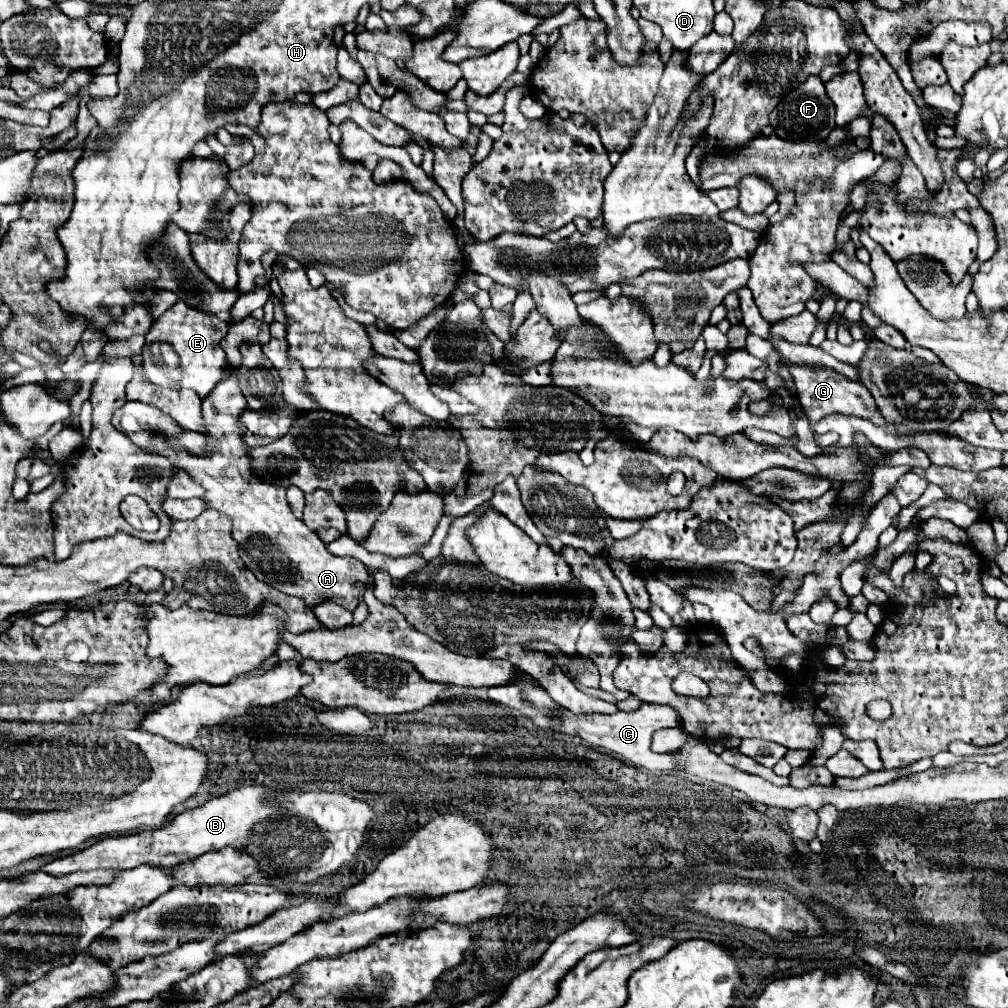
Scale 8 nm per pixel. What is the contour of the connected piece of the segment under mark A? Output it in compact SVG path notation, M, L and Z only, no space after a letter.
M244 318L242 322L230 324L228 336L224 338L224 352L228 356L228 370L222 382L212 390L208 398L202 400L202 416L204 416L204 434L208 436L206 458L192 458L190 452L168 446L162 436L154 438L156 442L144 448L148 454L166 456L172 462L174 470L184 470L192 480L204 486L204 496L200 498L206 508L220 512L232 520L232 538L238 542L238 554L248 570L256 574L260 582L288 594L302 598L308 608L314 608L326 600L356 600L354 586L372 584L368 570L364 564L352 556L334 556L328 552L326 544L312 532L302 520L294 518L288 508L286 492L282 486L272 486L260 482L250 470L250 460L246 456L248 446L242 442L240 434L240 414L246 410L246 398L238 386L238 370L242 362L240 344L266 344L270 340L268 324L258 322L254 318Z

